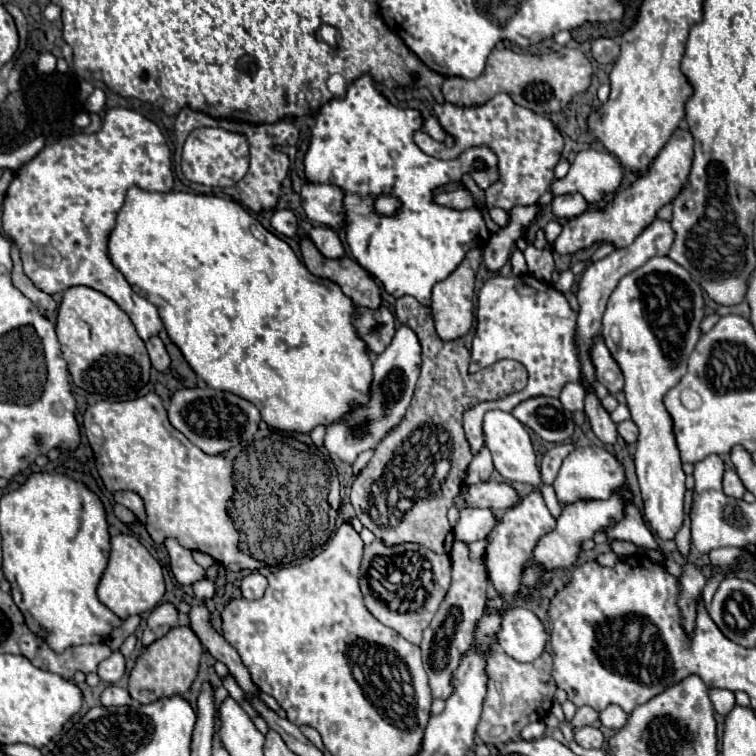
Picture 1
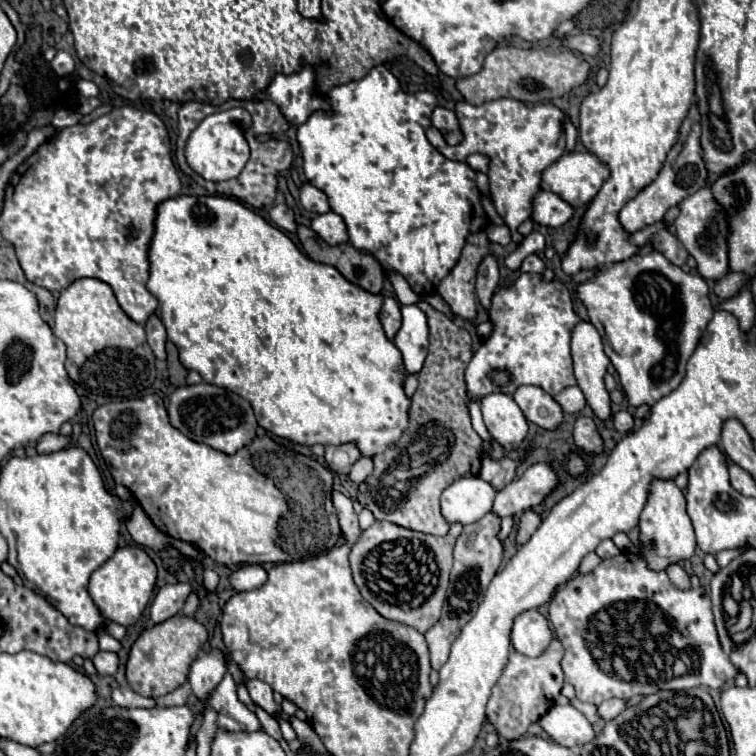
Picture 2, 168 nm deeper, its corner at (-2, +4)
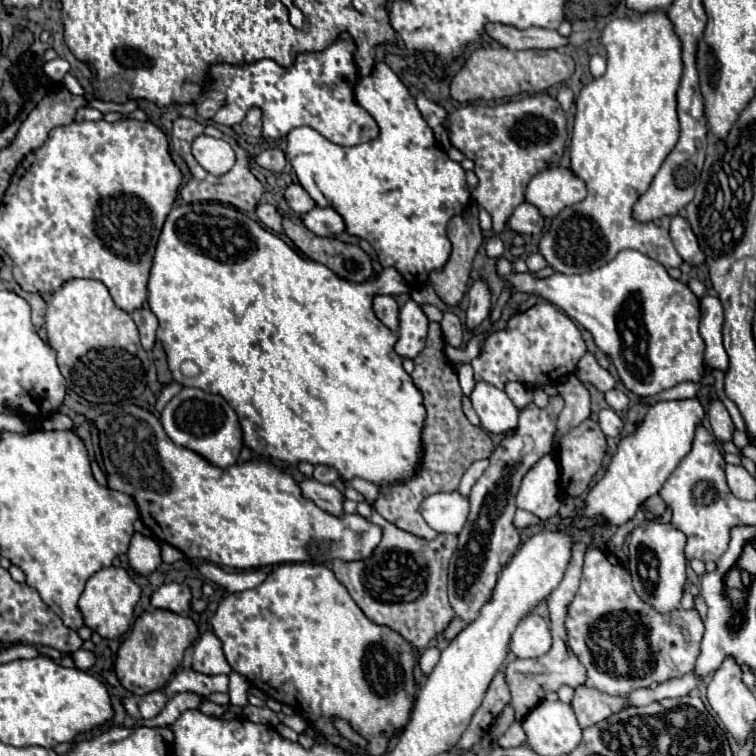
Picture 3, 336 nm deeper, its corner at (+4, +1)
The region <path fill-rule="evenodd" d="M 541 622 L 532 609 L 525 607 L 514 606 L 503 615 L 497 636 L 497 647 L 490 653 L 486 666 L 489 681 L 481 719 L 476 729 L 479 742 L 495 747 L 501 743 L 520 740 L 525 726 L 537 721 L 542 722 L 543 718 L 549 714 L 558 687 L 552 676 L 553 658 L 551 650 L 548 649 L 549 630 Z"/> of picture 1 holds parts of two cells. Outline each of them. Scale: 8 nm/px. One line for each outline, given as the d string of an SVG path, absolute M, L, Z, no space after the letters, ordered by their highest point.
M512 607L503 615L497 648L518 662L533 662L549 646L549 630L541 622L532 609Z
M493 649L486 666L489 676L487 695L476 729L479 742L495 747L501 743L520 740L525 726L537 721L542 722L551 710L558 688L552 676L552 665L553 658L549 649L529 663L518 662L503 649Z

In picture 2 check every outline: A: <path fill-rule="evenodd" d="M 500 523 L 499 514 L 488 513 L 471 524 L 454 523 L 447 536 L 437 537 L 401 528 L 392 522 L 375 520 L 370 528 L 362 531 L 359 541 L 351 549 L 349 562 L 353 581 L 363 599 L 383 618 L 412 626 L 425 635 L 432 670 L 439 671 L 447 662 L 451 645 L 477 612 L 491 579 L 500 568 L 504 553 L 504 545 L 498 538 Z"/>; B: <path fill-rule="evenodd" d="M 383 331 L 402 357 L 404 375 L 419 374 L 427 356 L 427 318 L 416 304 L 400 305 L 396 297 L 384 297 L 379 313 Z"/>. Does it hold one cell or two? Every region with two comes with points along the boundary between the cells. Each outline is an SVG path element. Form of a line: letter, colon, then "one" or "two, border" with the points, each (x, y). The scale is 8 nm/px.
A: two, border (463, 525), (453, 547), (449, 580), (440, 615), (425, 634)
B: two, border (400, 305), (400, 326), (395, 332), (393, 340)

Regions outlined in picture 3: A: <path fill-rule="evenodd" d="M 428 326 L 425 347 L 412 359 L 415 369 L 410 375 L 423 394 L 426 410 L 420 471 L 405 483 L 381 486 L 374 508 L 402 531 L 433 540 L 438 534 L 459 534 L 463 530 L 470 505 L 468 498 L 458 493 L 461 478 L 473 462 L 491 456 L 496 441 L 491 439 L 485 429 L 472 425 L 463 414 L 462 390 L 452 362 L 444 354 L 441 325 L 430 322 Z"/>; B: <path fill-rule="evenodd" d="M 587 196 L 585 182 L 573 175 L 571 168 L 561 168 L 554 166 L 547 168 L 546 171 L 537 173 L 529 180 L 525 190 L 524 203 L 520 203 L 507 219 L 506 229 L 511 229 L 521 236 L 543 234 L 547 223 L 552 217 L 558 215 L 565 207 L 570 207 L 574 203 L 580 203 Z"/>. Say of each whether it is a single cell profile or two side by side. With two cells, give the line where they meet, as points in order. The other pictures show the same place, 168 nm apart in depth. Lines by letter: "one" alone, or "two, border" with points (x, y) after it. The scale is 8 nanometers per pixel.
A: two, border (457, 491), (454, 489), (450, 492), (435, 492), (419, 504), (420, 516), (438, 533)
B: two, border (524, 202), (530, 203), (547, 222)

